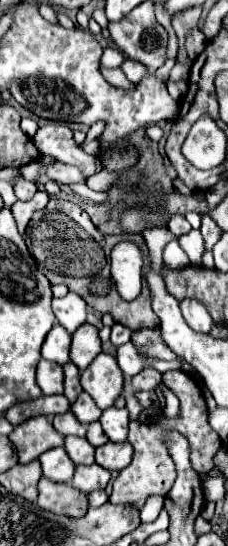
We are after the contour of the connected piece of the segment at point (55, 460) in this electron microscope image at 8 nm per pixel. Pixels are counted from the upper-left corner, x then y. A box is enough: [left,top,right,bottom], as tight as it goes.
[39,447,75,483]

